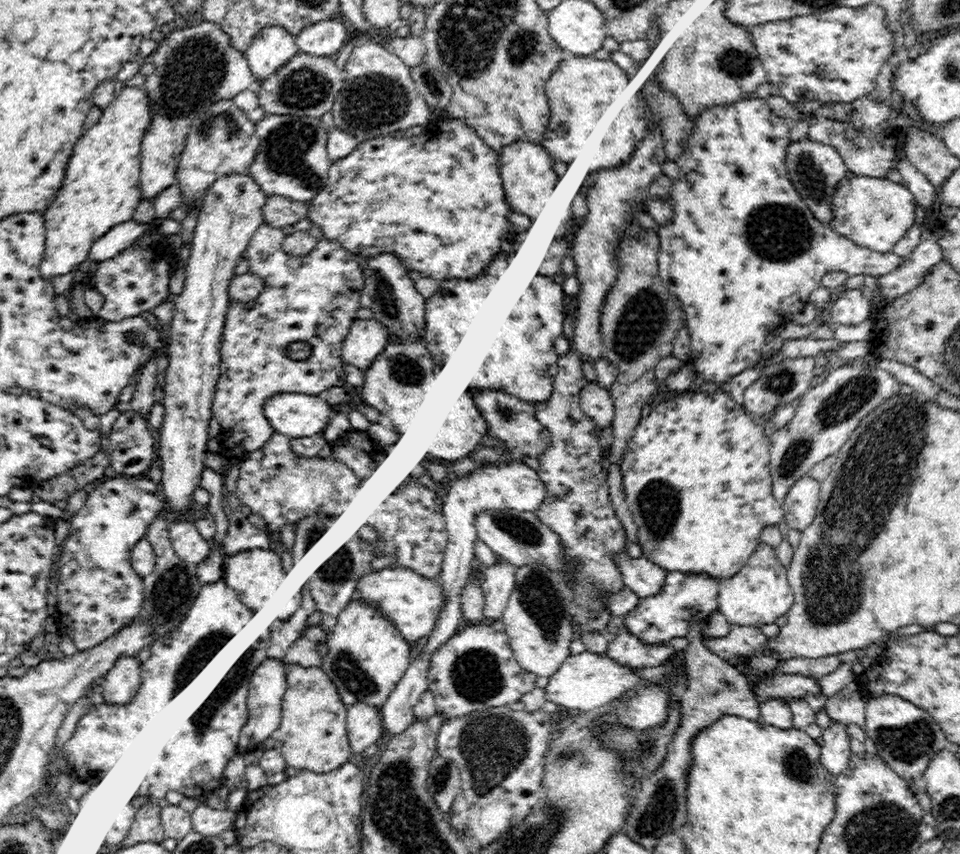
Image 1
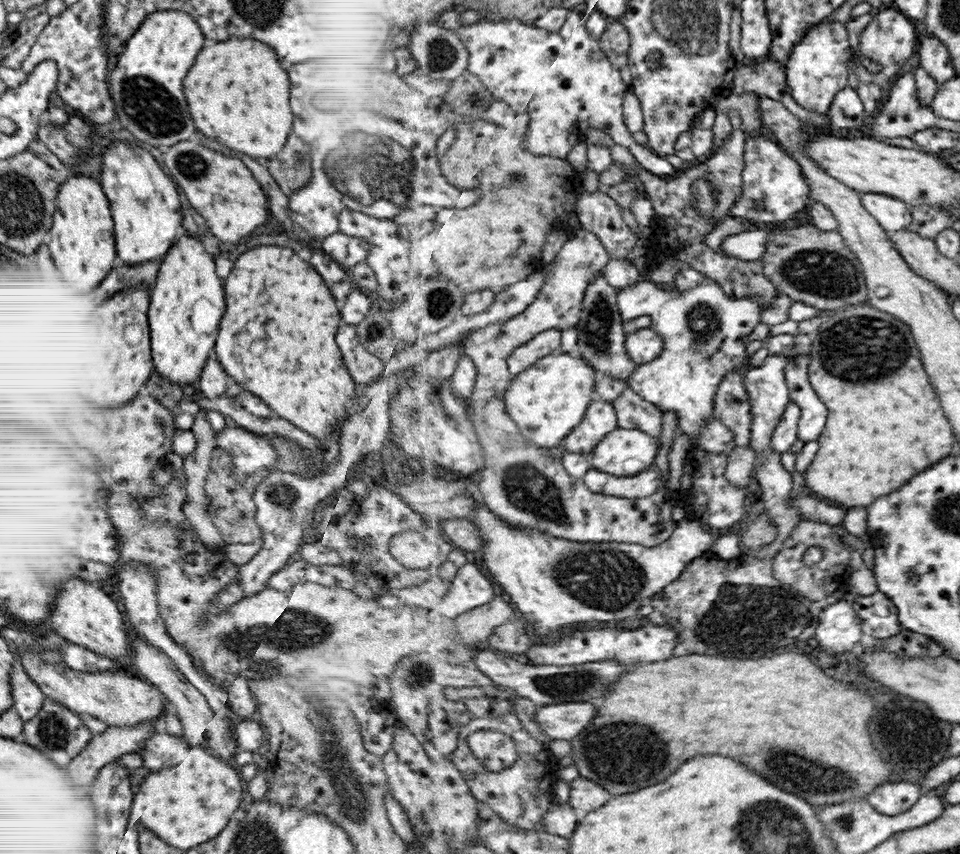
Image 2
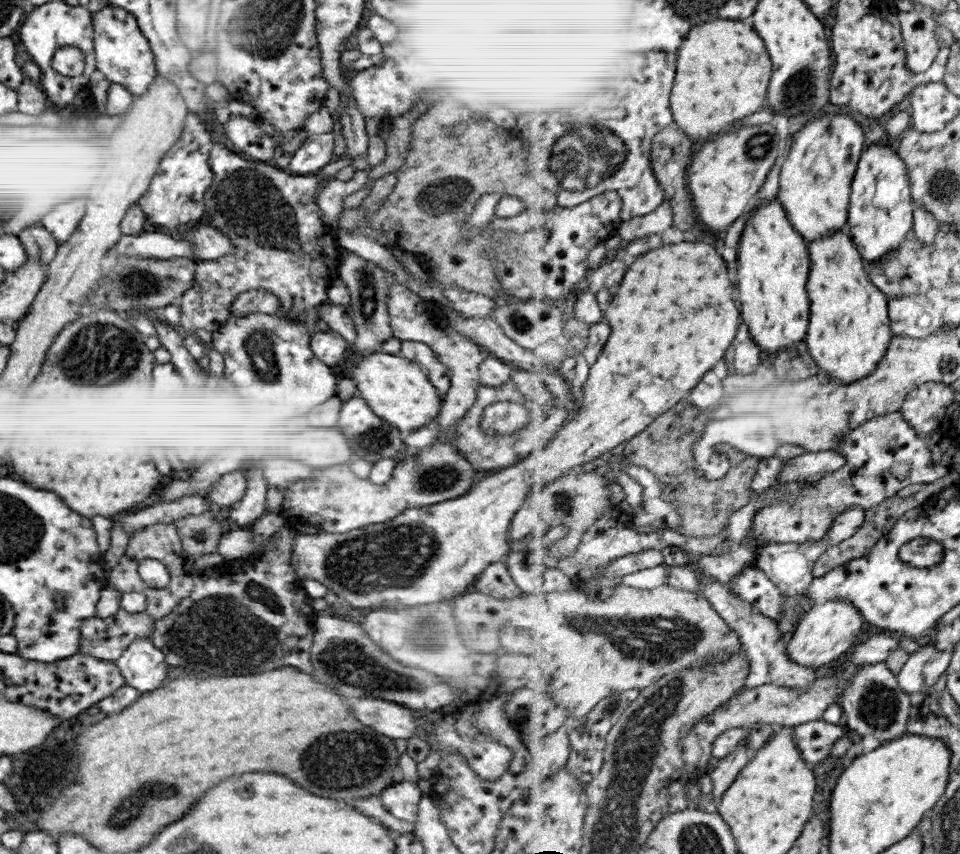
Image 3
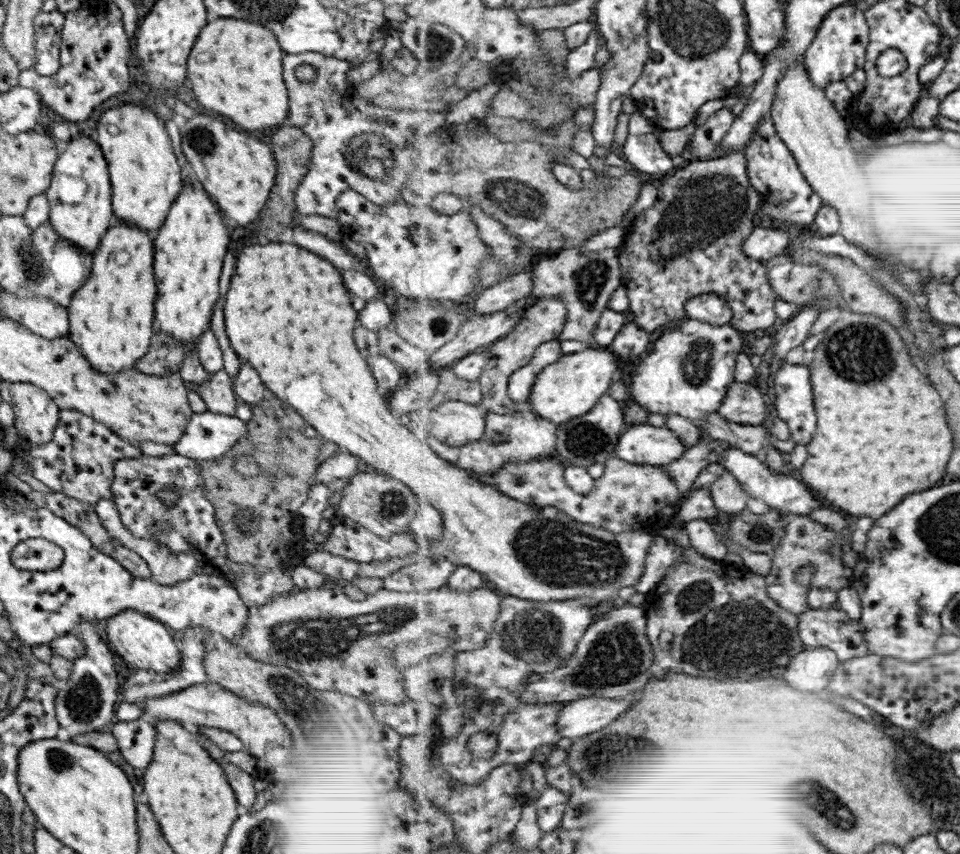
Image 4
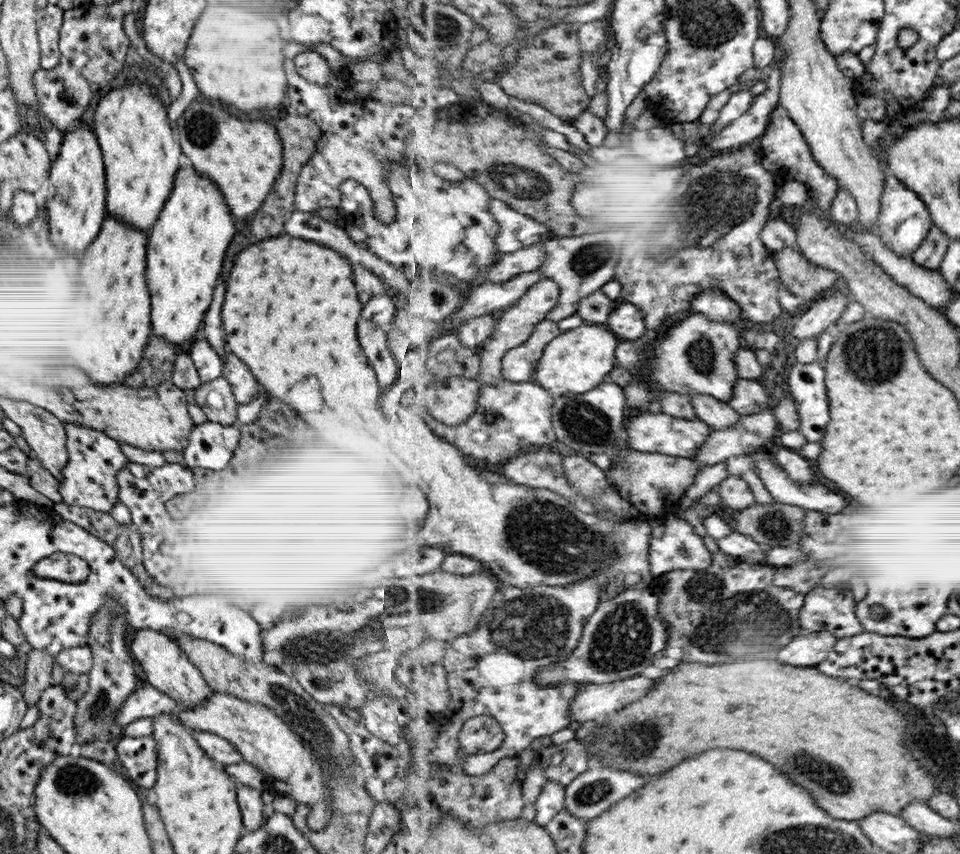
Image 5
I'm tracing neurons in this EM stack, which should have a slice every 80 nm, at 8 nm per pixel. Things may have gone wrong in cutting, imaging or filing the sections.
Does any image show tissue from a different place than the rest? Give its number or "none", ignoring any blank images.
1

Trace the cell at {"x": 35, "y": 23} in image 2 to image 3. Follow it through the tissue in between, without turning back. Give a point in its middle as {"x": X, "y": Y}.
{"x": 921, "y": 45}

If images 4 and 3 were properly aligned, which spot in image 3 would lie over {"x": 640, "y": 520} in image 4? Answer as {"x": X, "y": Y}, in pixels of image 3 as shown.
{"x": 319, "y": 520}

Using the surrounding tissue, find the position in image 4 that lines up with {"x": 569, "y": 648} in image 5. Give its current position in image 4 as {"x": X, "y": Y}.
{"x": 566, "y": 659}

